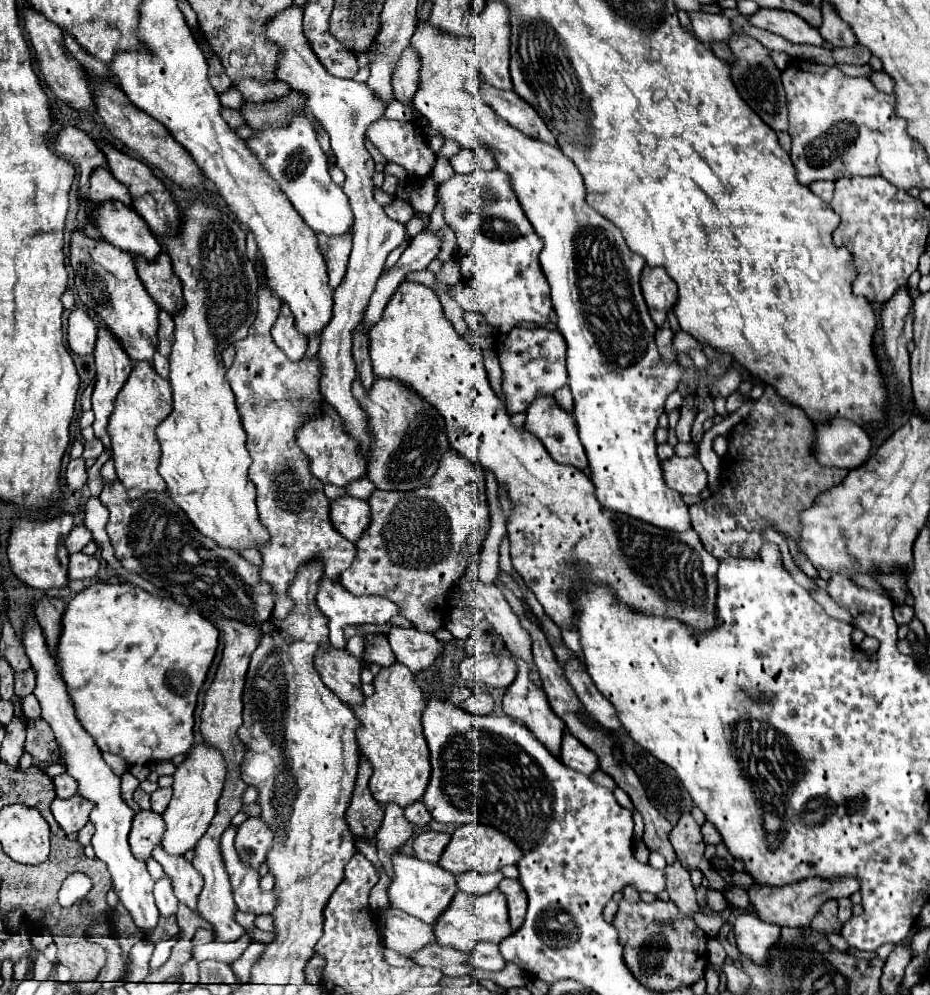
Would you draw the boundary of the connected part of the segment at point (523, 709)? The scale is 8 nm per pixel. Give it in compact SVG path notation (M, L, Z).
M518 661L518 677L516 681L506 689L506 695L504 695L504 703L502 703L502 709L508 717L516 719L516 721L522 721L530 733L542 741L542 745L556 757L560 759L560 743L562 743L562 735L564 735L564 725L562 725L562 719L550 709L548 701L546 701L546 695L542 689L538 689L530 679L528 679L528 669L526 669L526 663L524 661Z

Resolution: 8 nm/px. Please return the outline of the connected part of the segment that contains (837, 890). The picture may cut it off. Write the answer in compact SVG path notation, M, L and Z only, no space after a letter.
M806 879L794 885L786 885L786 887L760 887L760 885L752 885L748 891L750 897L750 905L756 911L756 917L760 921L766 923L774 923L780 927L808 927L810 921L814 919L816 911L822 907L822 903L826 899L840 899L840 897L850 897L852 893L856 893L860 889L856 879L832 879L832 881L824 881L824 879Z

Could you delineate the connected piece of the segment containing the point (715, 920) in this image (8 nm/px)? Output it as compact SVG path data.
M698 911L696 915L694 915L694 921L700 925L700 929L706 933L706 935L710 935L710 937L714 937L714 935L718 935L718 931L720 931L720 927L726 923L720 915L712 915L712 913L704 913L704 911Z

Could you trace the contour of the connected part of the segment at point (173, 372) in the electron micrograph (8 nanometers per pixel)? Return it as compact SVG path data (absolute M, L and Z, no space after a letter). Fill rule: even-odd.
M196 201L184 211L184 225L178 237L160 239L164 251L172 255L174 273L180 277L184 287L186 307L182 313L174 315L176 341L170 355L170 385L174 391L174 409L168 419L164 419L156 433L162 445L160 475L168 485L172 501L188 515L194 527L208 539L216 541L218 547L242 551L258 549L270 541L270 533L262 527L256 509L256 487L248 477L248 467L252 463L246 449L246 433L236 411L234 393L226 381L226 367L222 363L222 351L234 341L246 337L250 321L256 313L256 289L258 275L254 263L246 255L246 231L230 215L224 215L216 205Z

